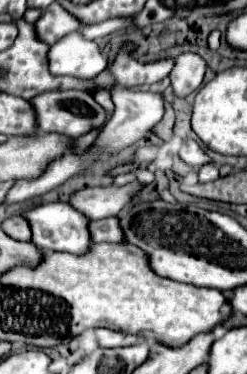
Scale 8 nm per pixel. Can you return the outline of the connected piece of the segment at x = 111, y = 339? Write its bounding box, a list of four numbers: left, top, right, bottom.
[96,329,140,347]

